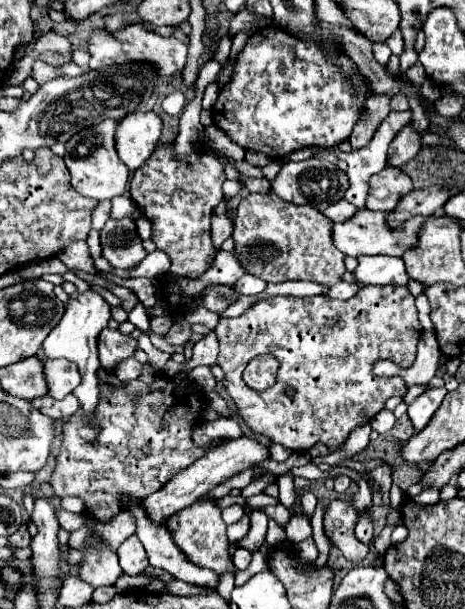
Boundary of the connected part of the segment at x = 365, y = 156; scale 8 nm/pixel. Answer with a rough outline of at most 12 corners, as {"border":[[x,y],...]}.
{"border":[[391,112],[365,148],[335,152],[349,166],[345,198],[365,210],[369,178],[411,112]]}

